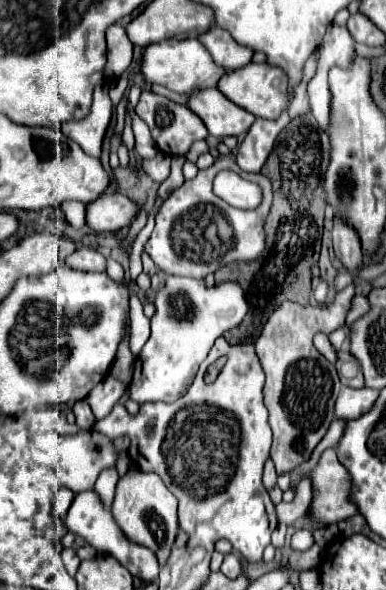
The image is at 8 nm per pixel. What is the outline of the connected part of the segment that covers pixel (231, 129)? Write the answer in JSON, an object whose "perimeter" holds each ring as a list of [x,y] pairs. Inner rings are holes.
{"perimeter":[[[217,89],[197,91],[187,105],[203,119],[209,135],[213,137],[241,137],[255,121],[255,115],[249,115],[249,111],[237,107]]]}

